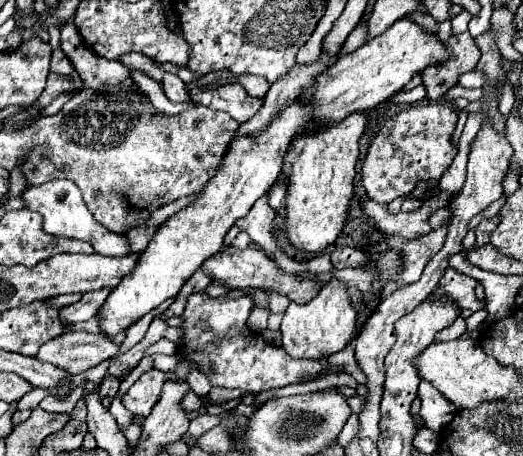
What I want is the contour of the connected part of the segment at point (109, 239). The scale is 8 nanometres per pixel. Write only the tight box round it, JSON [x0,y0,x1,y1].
[21,180,129,256]

